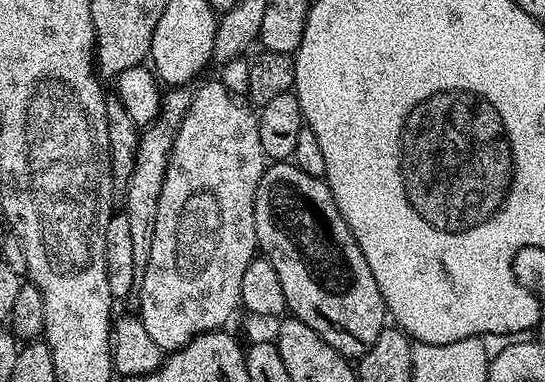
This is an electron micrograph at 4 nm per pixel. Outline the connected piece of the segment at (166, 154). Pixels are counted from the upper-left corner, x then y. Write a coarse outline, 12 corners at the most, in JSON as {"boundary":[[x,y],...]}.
{"boundary":[[186,87],[162,94],[157,121],[141,130],[124,191],[136,271],[148,267],[156,207]]}

